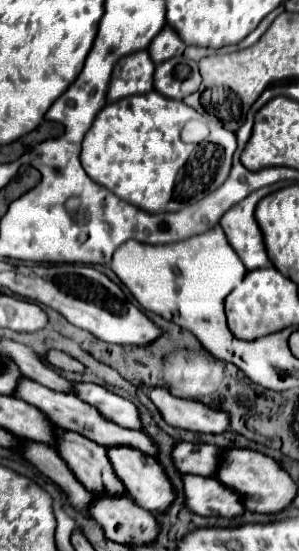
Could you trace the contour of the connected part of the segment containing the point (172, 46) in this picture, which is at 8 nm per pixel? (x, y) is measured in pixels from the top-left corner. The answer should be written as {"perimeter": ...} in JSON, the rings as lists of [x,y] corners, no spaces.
{"perimeter":[[[165,26],[157,34],[157,38],[153,38],[153,42],[149,44],[149,54],[155,64],[161,64],[173,56],[181,56],[183,50],[185,50],[185,42],[171,26]]]}

